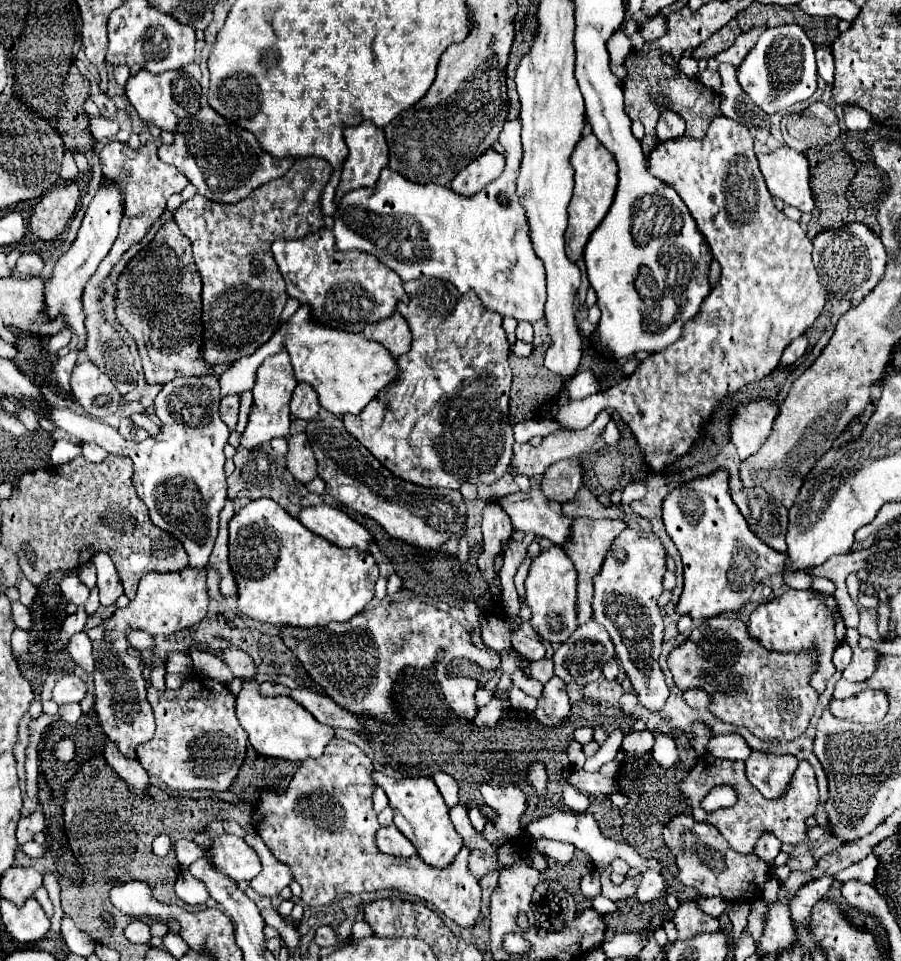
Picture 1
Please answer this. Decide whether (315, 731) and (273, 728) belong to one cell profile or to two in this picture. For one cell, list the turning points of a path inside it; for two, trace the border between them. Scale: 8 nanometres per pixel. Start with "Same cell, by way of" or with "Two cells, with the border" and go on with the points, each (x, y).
Same cell, by way of (294, 729)

